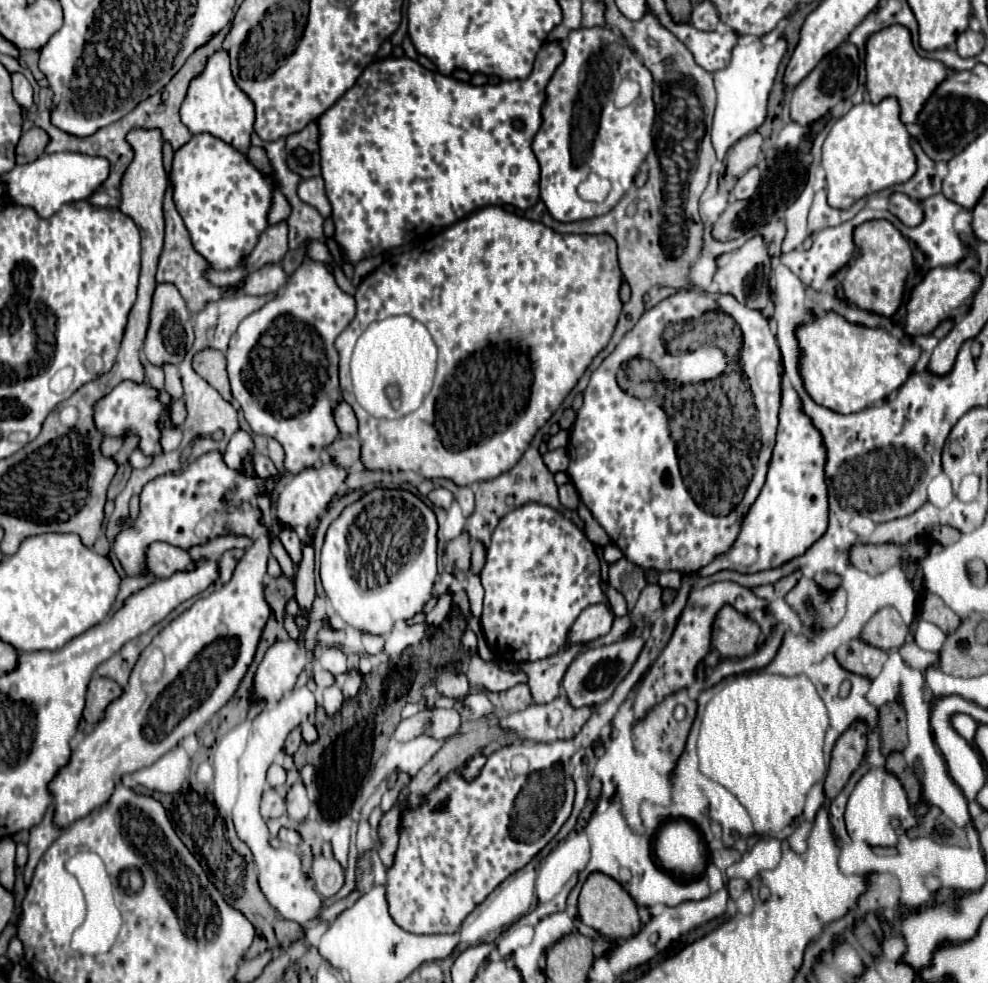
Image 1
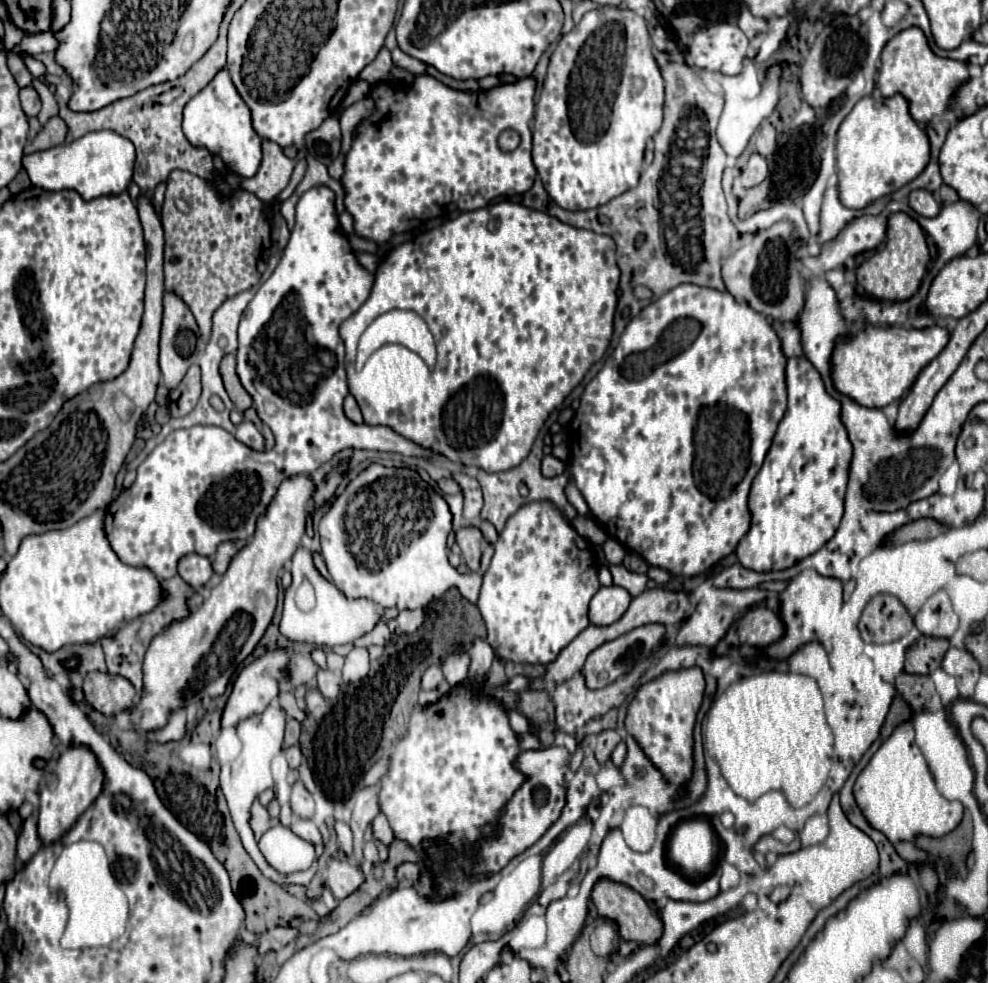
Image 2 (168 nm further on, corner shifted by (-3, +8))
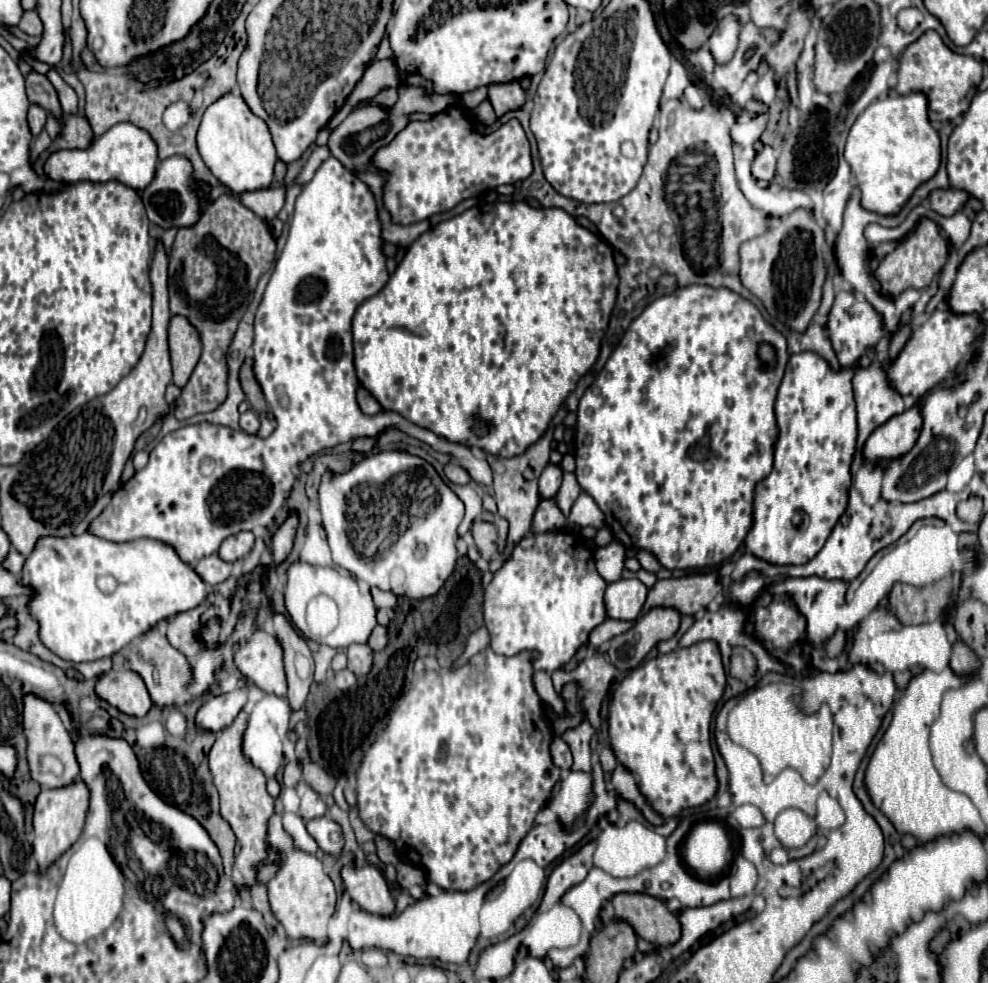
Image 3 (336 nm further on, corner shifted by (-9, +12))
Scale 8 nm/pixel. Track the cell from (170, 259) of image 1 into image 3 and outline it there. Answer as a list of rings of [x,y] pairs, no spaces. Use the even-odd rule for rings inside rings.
[[[220,195],[210,205],[204,203],[204,213],[192,229],[178,229],[168,267],[170,313],[186,317],[196,327],[202,341],[202,357],[174,403],[178,421],[198,413],[210,413],[226,401],[226,351],[252,301],[256,283],[260,275],[272,267],[274,255],[276,241],[268,225],[230,195]]]

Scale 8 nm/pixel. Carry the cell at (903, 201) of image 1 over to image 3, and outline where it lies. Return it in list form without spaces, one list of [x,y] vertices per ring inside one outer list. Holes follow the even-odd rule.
[[[936,189],[936,191],[932,191],[932,195],[930,195],[930,203],[932,203],[932,209],[936,211],[936,213],[940,213],[940,215],[954,215],[956,211],[960,211],[964,205],[966,205],[966,201],[970,199],[970,193],[966,193],[966,191],[962,191],[962,189]]]

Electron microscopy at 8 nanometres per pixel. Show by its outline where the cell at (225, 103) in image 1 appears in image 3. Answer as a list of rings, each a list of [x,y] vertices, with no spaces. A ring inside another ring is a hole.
[[[228,93],[206,109],[198,129],[198,151],[212,175],[228,187],[236,199],[246,191],[270,189],[274,183],[274,165],[278,157],[268,127],[244,105],[238,93]]]

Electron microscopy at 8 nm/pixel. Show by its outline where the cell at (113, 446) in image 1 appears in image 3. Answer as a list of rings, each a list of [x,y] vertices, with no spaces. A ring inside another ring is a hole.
[[[172,317],[168,327],[168,343],[170,343],[170,359],[174,371],[174,385],[180,389],[190,379],[196,361],[200,359],[200,335],[184,317]]]

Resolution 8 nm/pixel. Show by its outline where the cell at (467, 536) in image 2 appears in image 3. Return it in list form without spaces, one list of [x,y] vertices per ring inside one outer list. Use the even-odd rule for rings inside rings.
[[[476,521],[472,525],[472,537],[476,541],[476,547],[480,549],[484,559],[492,559],[492,555],[498,549],[498,531],[492,523],[486,521]]]

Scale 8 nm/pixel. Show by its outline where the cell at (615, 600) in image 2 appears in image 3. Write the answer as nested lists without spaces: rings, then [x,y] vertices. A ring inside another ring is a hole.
[[[618,579],[606,587],[606,613],[610,619],[636,621],[642,615],[642,607],[648,595],[648,587],[640,579]]]

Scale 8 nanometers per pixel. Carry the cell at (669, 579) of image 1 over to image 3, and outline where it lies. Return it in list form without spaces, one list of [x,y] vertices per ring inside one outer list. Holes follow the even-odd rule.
[[[638,551],[638,553],[636,553],[636,559],[640,561],[642,569],[646,569],[646,571],[652,571],[652,573],[658,573],[658,571],[660,571],[660,563],[656,561],[656,557],[654,557],[652,553],[648,553],[648,551]]]

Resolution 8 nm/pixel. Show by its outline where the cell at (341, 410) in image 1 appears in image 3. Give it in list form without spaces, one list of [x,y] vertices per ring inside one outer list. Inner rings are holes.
[[[364,387],[358,389],[358,405],[366,415],[376,415],[382,411],[382,405],[378,403],[378,399]]]

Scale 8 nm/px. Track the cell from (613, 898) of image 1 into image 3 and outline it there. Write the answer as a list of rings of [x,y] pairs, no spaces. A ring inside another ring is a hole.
[[[618,893],[612,897],[612,905],[620,921],[626,921],[638,937],[658,947],[672,945],[682,935],[678,917],[656,897],[642,893]]]

